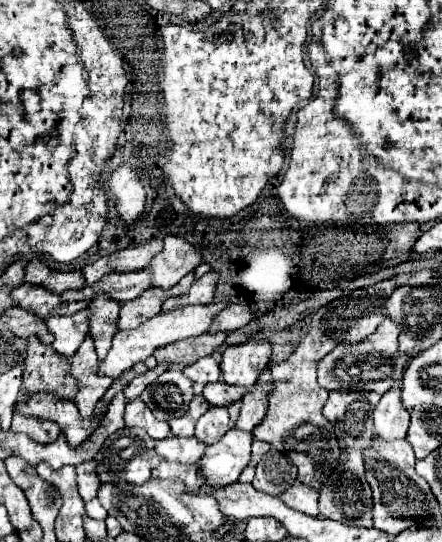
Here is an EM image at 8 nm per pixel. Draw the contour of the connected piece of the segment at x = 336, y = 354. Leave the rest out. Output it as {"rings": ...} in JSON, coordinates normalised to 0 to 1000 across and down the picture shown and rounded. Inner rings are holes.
{"rings":[[[869,589],[864,600],[819,633],[810,637],[765,637],[742,659],[733,659],[724,666],[724,681],[719,681],[719,707],[742,718],[783,718],[783,721],[851,721],[851,725],[873,725],[891,714],[891,703],[900,703],[900,696],[910,696],[910,688],[919,685],[923,670],[932,666],[928,659],[919,659],[919,651],[900,648],[900,622],[910,618],[910,603],[900,600],[900,592],[891,589]]]}

